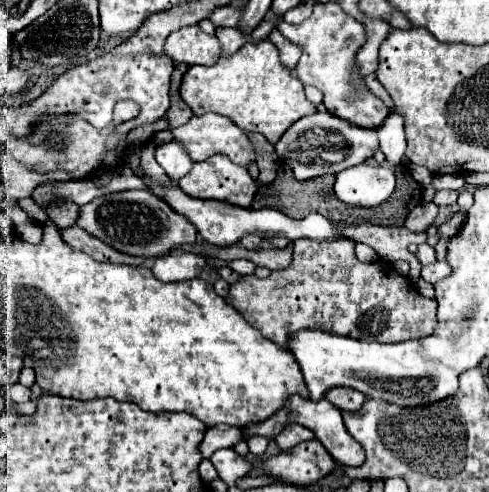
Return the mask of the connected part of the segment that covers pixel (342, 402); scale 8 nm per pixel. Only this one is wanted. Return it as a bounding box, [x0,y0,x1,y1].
[324,387,366,411]

